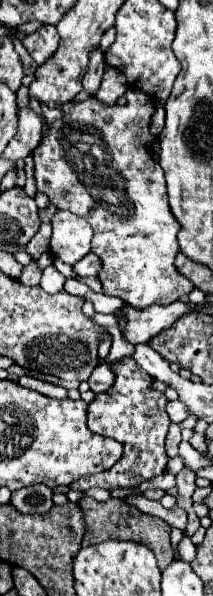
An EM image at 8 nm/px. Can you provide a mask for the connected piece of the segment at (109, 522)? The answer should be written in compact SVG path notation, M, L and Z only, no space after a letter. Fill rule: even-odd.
M82 497L78 501L84 517L84 539L82 545L94 545L106 539L118 539L118 541L136 541L146 545L158 559L160 571L164 571L172 563L172 547L170 547L170 527L158 519L140 513L138 509L126 505L124 501L108 499L108 501L96 501L90 497Z

